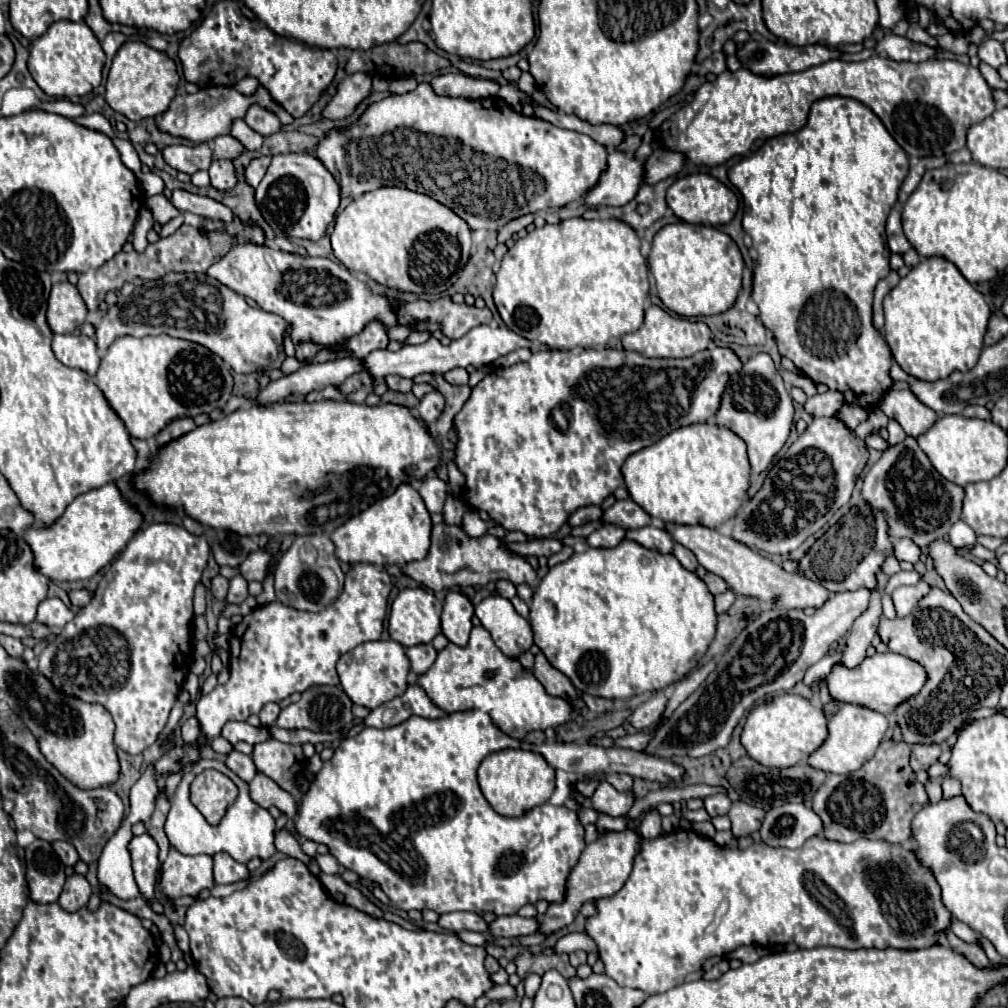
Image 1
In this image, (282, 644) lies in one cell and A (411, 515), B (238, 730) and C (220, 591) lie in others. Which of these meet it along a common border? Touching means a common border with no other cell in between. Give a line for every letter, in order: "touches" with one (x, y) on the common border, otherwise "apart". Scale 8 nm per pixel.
A: touches (368, 563)
B: touches (232, 720)
C: apart

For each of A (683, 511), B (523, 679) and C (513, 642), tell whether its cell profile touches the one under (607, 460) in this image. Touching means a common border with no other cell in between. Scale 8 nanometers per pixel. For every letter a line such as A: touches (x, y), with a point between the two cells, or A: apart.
A: touches (657, 441)
B: apart
C: apart

